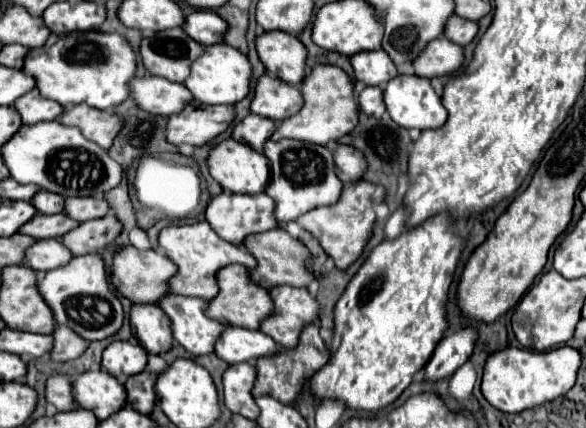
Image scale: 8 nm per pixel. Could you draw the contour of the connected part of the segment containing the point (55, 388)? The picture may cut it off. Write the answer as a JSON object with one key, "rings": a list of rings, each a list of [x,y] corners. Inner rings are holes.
{"rings":[[[51,376],[45,384],[45,398],[47,404],[55,406],[59,412],[67,412],[67,410],[75,410],[77,404],[73,400],[71,394],[71,378],[67,376]]]}

